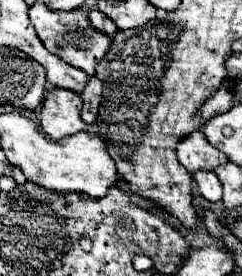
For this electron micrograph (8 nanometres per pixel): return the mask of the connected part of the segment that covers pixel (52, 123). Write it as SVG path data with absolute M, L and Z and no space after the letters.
M53 87L41 107L41 127L51 139L63 139L77 131L85 131L81 121L81 97L75 91Z

